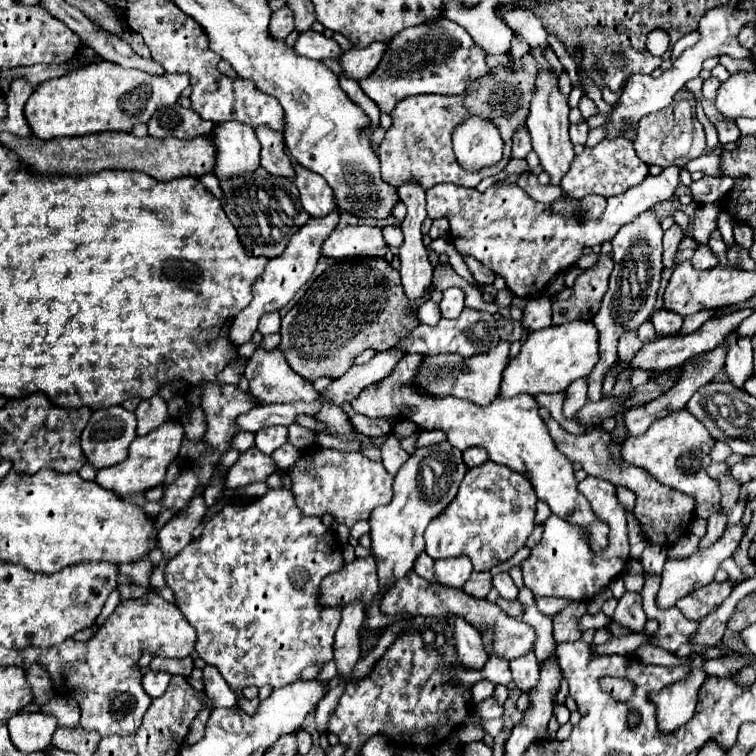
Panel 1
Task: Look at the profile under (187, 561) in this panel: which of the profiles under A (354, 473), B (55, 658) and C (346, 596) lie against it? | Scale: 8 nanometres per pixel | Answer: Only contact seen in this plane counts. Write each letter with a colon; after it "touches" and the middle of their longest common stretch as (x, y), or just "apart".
A: touches (299, 507)
B: touches (189, 623)
C: touches (320, 586)

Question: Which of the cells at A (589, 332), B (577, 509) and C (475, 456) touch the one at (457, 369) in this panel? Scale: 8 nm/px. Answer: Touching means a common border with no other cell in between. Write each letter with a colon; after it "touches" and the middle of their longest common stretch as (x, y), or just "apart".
A: touches (501, 377)
B: touches (447, 395)
C: apart

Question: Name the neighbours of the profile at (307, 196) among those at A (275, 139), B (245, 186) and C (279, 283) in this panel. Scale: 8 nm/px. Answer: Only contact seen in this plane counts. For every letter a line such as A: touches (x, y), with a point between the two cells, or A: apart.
A: touches (292, 167)
B: touches (299, 198)
C: touches (323, 216)

